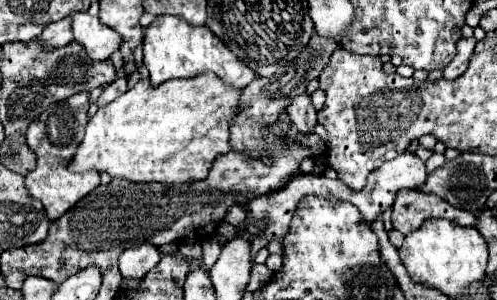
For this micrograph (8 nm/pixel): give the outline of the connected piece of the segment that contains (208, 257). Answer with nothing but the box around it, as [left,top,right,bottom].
[203,240,221,268]

